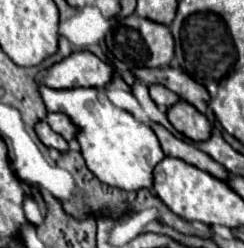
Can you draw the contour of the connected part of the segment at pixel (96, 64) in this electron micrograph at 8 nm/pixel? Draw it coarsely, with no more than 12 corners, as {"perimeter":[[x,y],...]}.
{"perimeter":[[78,51],[48,69],[52,89],[106,87],[114,67]]}

